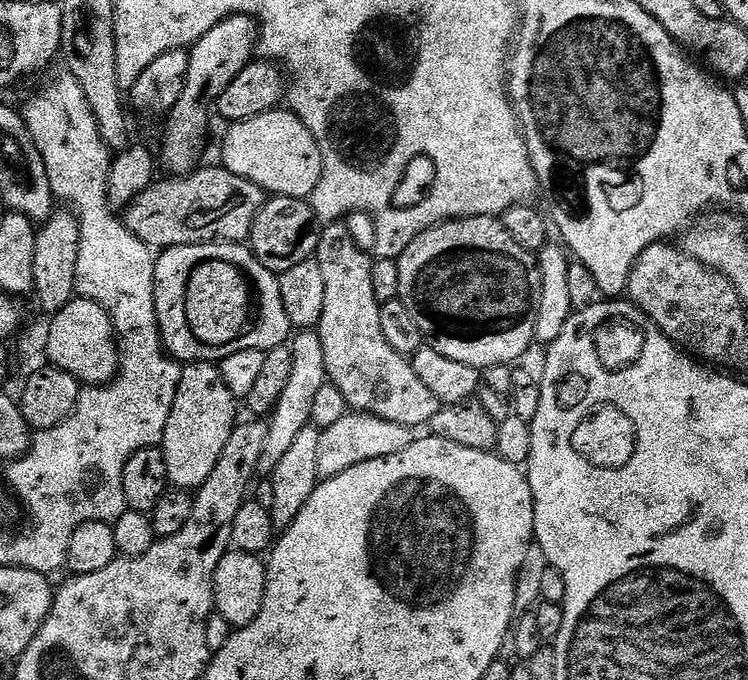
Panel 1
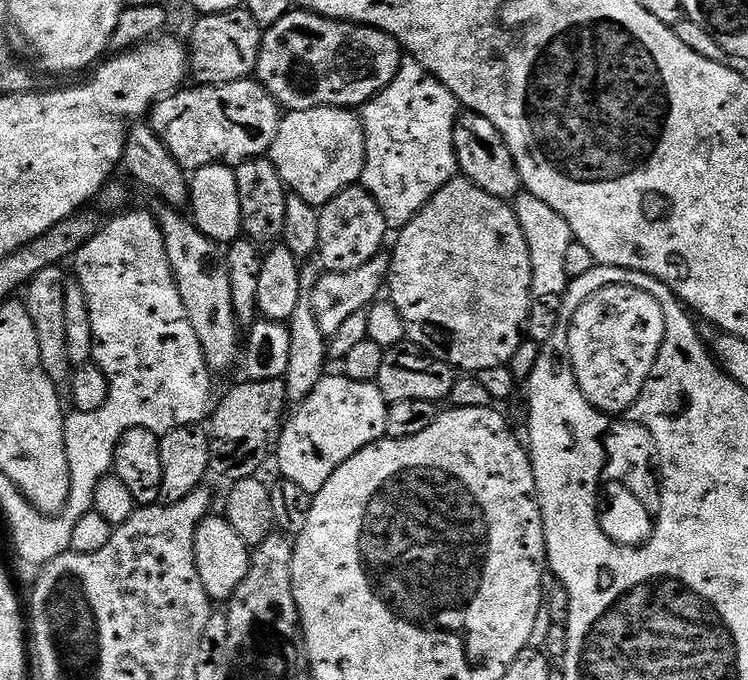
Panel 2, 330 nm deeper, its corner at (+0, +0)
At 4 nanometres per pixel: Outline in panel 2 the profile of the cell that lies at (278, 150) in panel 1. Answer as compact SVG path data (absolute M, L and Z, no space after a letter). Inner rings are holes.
M350 108L288 112L280 121L270 153L289 193L317 206L329 204L342 190L359 185L365 158L364 122Z

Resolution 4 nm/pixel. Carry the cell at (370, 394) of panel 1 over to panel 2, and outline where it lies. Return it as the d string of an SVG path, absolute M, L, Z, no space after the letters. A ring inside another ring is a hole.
M353 186L342 190L329 204L323 205L319 209L319 213L318 246L320 250L318 260L324 272L345 272L346 270L358 270L358 266L366 266L366 262L370 262L370 258L374 258L382 251L385 247L384 239L390 235L388 223L378 202L362 186Z

